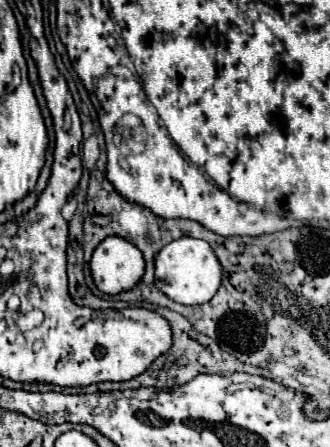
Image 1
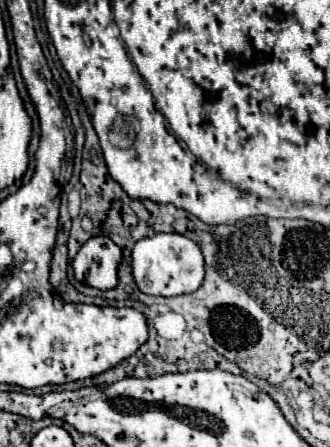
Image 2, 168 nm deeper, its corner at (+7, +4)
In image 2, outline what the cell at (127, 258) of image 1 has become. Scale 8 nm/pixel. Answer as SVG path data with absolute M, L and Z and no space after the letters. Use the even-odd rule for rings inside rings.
M93 236L87 240L73 258L73 274L79 282L99 290L111 290L117 286L117 264L121 262L121 250L107 236Z

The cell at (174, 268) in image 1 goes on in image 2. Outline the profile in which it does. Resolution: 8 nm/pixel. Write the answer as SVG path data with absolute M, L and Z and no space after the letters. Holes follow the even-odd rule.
M173 232L173 234L155 234L153 238L143 238L135 242L131 250L131 274L137 288L143 294L153 296L179 296L193 292L201 286L205 272L203 272L203 254L199 246Z

